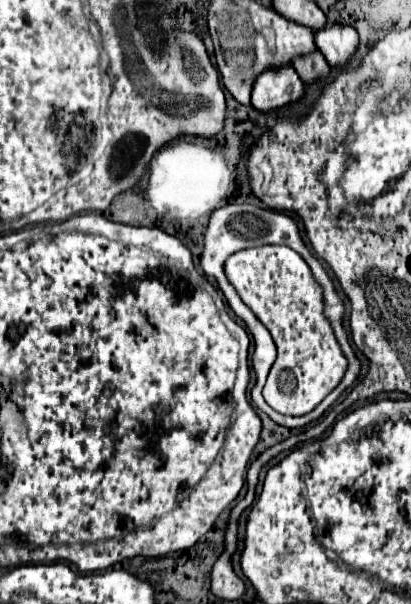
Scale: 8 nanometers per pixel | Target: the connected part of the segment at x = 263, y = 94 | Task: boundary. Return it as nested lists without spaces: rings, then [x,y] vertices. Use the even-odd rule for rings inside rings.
[[[291,66],[263,72],[253,86],[251,104],[257,112],[273,112],[295,104],[305,96],[305,86]]]

